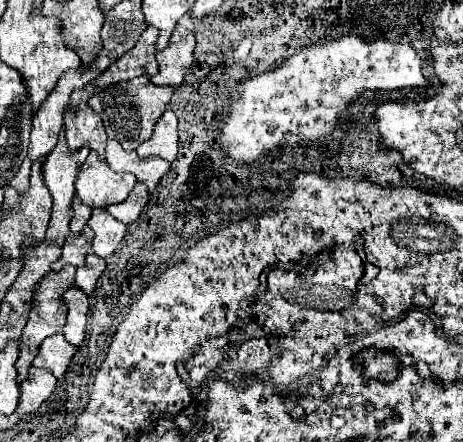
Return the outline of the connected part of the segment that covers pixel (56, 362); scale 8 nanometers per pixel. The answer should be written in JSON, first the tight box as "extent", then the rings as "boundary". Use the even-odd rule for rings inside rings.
{"extent":[33,333,75,377],"boundary":[[[55,333],[41,343],[33,365],[45,367],[45,369],[53,371],[55,377],[61,377],[67,371],[73,353],[75,353],[75,345],[67,343],[61,333]]]}

